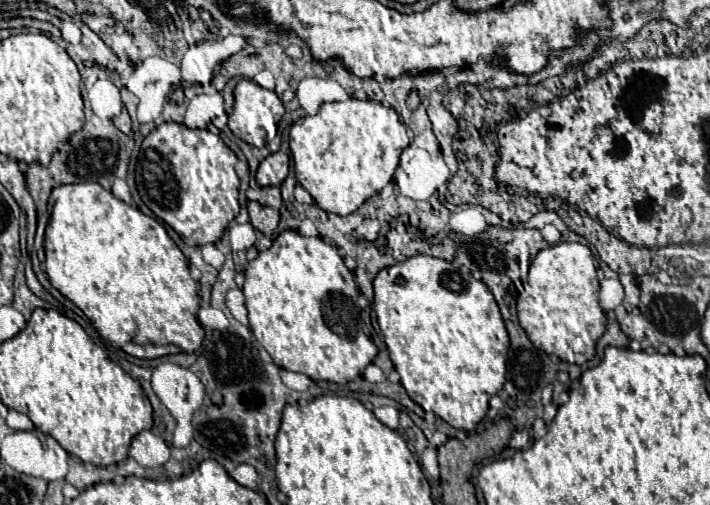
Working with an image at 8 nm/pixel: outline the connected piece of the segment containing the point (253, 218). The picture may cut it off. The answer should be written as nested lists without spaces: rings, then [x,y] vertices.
[[[248,202],[248,214],[250,214],[250,224],[266,236],[272,236],[272,232],[280,222],[278,210],[270,206],[260,206],[258,202]]]

